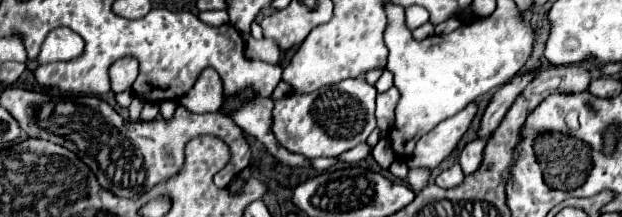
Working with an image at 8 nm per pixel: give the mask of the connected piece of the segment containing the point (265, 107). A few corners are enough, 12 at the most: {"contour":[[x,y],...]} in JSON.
{"contour":[[254,97],[233,113],[245,133],[291,167],[313,169],[309,159],[289,155],[271,133],[270,98]]}

